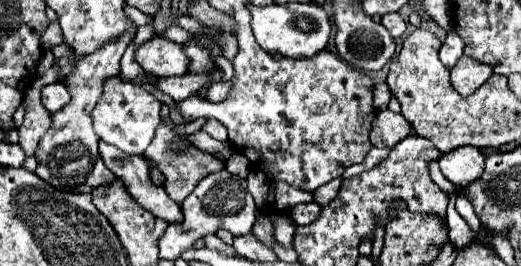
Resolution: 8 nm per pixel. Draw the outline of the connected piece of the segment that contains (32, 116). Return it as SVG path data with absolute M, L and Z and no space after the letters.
M54 65L46 73L40 73L26 89L26 117L24 123L18 127L18 143L24 149L26 157L34 155L40 137L50 129L50 113L40 103L40 89L52 81L58 81L57 67Z

